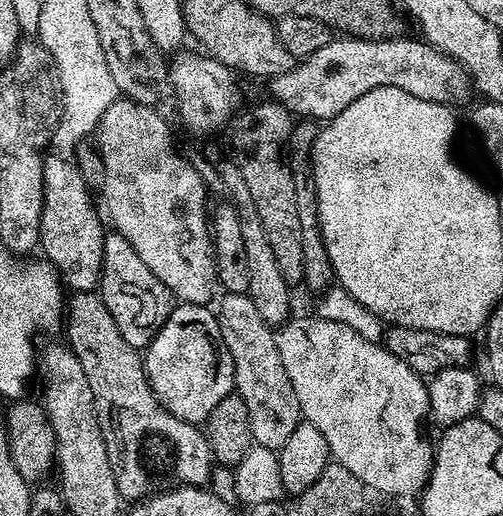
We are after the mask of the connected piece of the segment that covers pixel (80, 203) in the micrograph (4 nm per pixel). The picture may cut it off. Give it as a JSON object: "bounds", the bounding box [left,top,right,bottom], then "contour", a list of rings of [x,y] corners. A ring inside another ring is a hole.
{"bounds":[38,155,106,291],"contour":[[[48,155],[48,156],[45,156],[45,158],[44,158],[44,198],[42,199],[42,213],[40,215],[40,238],[38,240],[38,245],[39,245],[40,249],[44,248],[45,253],[43,253],[43,254],[47,257],[47,260],[51,261],[52,265],[55,266],[57,273],[59,273],[62,278],[63,284],[65,286],[67,286],[67,288],[69,285],[69,287],[70,287],[69,290],[88,291],[88,290],[91,290],[93,288],[93,286],[95,286],[97,284],[97,282],[99,282],[99,279],[100,279],[100,268],[102,267],[102,263],[104,262],[104,238],[106,236],[106,228],[104,229],[105,222],[102,220],[102,217],[101,217],[102,222],[100,222],[100,217],[98,214],[96,214],[96,205],[94,202],[92,202],[92,193],[90,190],[88,190],[88,185],[86,182],[84,182],[83,175],[80,174],[79,171],[76,170],[75,167],[72,166],[71,163],[68,161],[71,161],[71,160],[69,160],[69,158],[64,155]]]}

